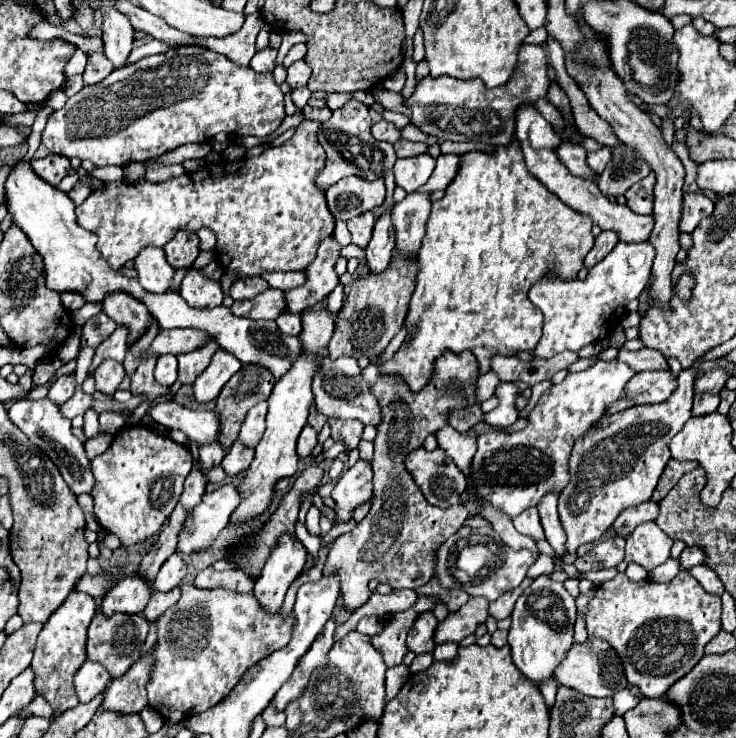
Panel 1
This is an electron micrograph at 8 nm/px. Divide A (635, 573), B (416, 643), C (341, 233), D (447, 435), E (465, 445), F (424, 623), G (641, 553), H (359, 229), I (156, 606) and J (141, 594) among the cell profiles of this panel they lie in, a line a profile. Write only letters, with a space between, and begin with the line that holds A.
A
B F
C
D E
G
H
I
J

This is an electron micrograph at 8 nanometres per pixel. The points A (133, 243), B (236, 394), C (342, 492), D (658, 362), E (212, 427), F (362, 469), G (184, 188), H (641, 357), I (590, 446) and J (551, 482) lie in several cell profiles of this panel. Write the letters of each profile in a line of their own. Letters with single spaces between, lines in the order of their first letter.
A G
B
C F
D H
E
I
J

